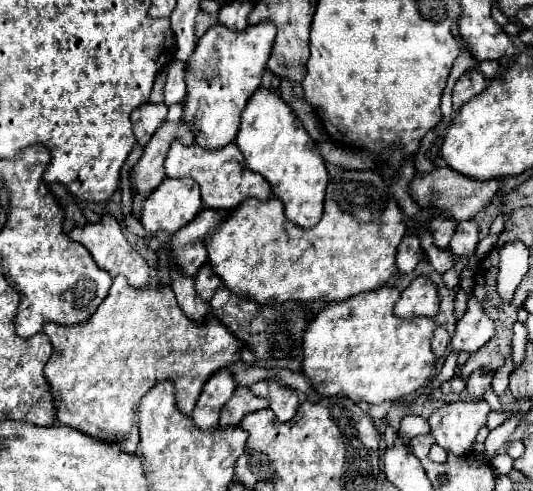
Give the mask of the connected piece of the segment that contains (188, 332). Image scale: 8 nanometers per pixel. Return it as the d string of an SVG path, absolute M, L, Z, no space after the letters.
M116 276L106 300L90 316L90 320L76 326L62 326L48 322L44 324L44 334L50 338L54 352L44 368L44 376L54 392L58 404L58 422L72 426L104 440L118 440L128 452L136 452L138 446L138 402L158 380L172 378L178 388L178 408L190 414L204 382L220 368L240 360L244 344L216 320L212 312L204 318L206 322L194 324L180 310L174 290L170 286L158 288L132 288L126 276Z

